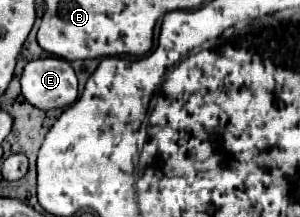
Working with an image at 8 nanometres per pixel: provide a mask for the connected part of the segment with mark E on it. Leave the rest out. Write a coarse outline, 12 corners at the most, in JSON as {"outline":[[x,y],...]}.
{"outline":[[68,61],[24,67],[22,93],[38,109],[68,107],[78,79]]}

